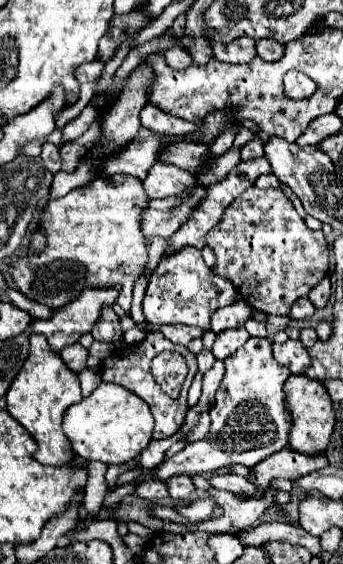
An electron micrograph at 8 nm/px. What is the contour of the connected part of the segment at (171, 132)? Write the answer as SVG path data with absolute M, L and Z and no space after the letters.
M147 104L141 110L141 126L149 128L151 132L157 132L161 136L187 136L187 134L197 132L195 124L179 120L175 116L169 116L153 104Z

